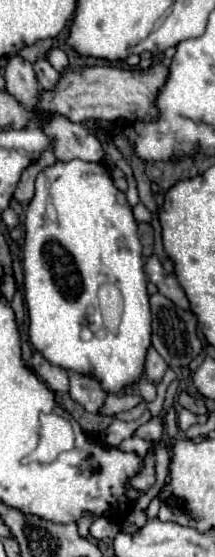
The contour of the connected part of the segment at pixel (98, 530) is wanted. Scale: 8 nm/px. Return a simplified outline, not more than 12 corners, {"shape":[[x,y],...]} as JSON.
{"shape":[[97,518],[89,534],[97,540],[115,538],[119,526],[109,518]]}

